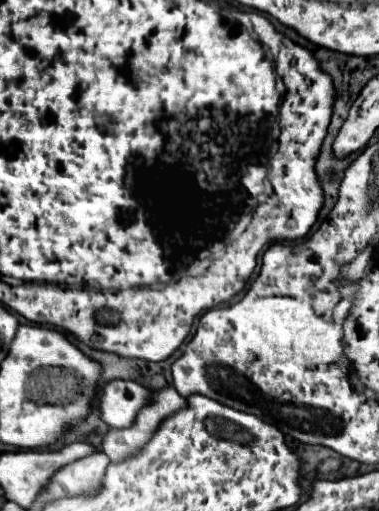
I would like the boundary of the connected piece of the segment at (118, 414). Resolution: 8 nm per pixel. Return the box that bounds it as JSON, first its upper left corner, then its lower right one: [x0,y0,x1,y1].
[95,380,149,428]

